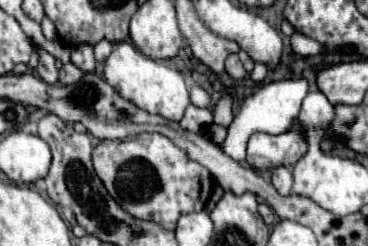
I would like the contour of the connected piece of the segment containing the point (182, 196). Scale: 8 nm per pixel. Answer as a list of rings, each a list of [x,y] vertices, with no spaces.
[[[141,134],[135,140],[107,140],[93,148],[93,168],[111,198],[133,218],[159,222],[165,230],[175,230],[177,218],[203,210],[211,190],[211,172],[177,148],[163,134]]]

